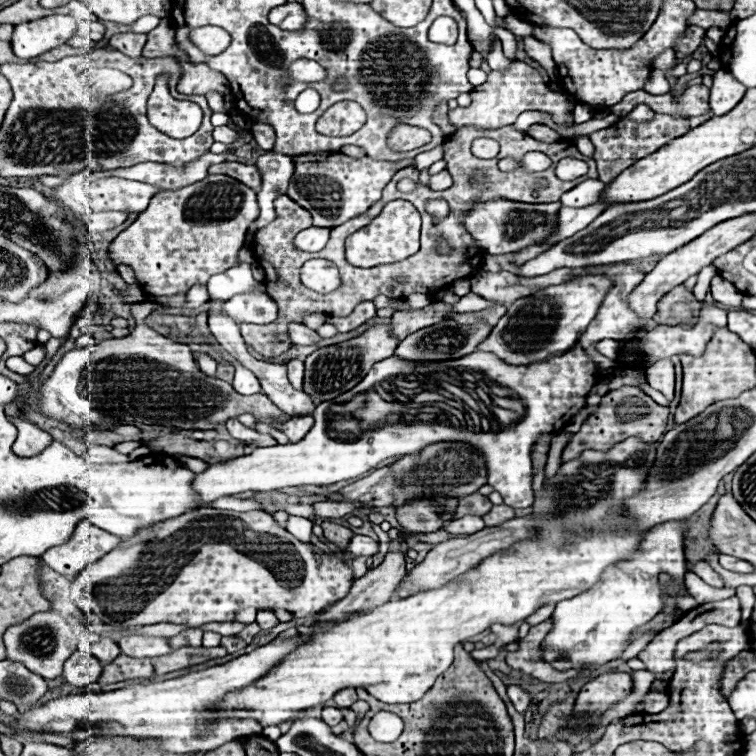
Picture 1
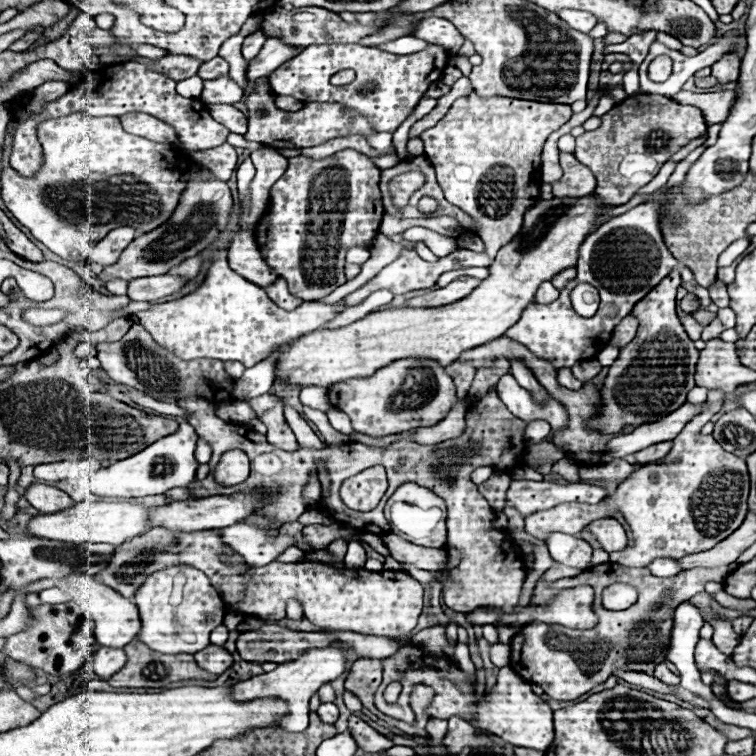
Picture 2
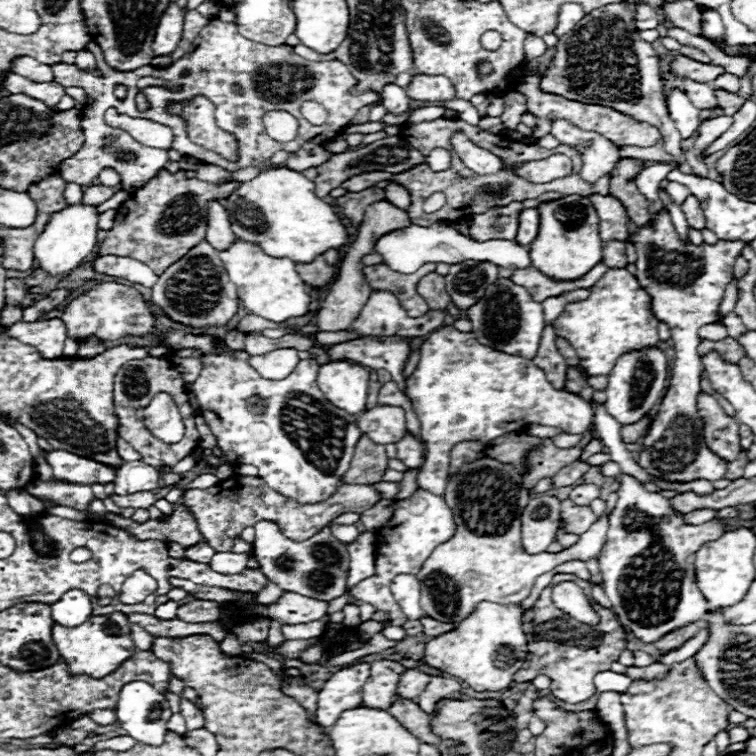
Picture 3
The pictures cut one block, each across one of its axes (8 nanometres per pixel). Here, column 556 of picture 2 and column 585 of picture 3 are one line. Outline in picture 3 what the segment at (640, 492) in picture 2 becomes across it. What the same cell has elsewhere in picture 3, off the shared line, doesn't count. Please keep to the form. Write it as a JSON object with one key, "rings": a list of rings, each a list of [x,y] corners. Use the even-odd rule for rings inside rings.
{"rings":[[[562,500],[562,518],[566,522],[566,530],[578,536],[596,522],[596,516],[590,506],[576,506],[572,500]]]}

